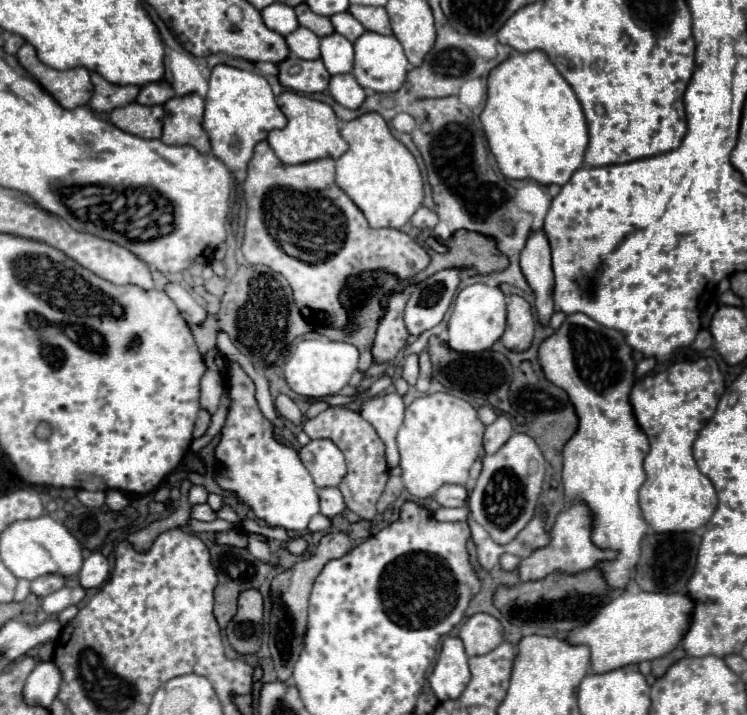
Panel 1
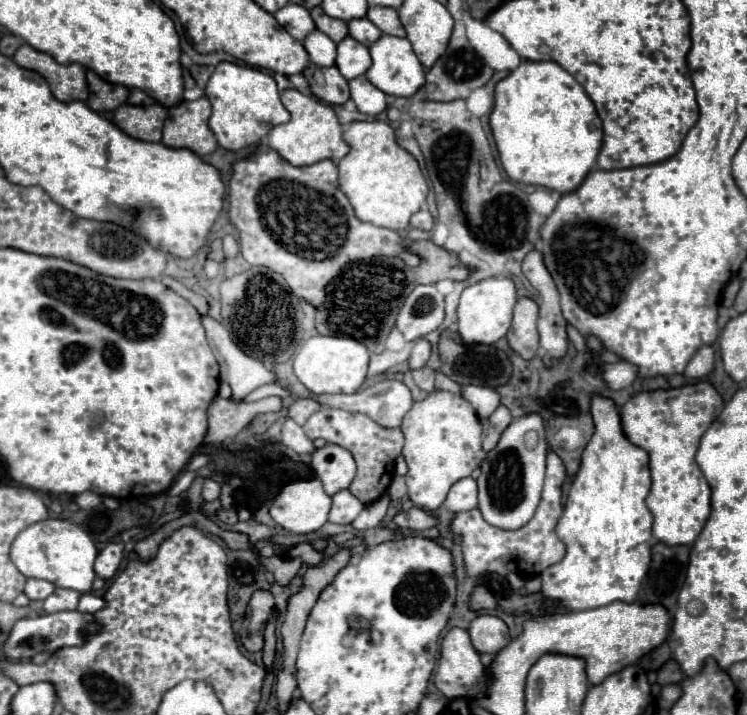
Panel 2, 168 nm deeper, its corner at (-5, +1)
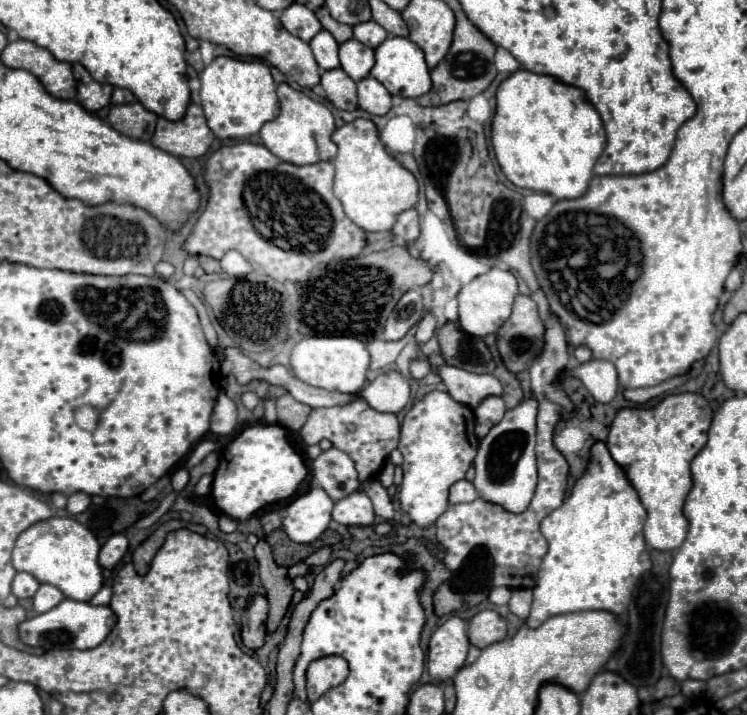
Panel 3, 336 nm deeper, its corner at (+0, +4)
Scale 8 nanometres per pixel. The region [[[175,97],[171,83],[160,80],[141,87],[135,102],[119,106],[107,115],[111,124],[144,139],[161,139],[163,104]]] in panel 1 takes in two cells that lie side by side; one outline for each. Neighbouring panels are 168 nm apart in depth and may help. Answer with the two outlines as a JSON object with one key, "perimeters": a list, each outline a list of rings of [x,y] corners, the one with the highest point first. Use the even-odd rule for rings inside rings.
{"perimeters":[[[[160,80],[141,87],[140,94],[138,94],[135,102],[144,106],[156,106],[163,105],[172,97],[175,97],[175,91],[171,83]]],[[[138,102],[119,106],[107,115],[111,124],[144,139],[161,139],[162,120],[165,110],[163,105],[144,106]]]]}

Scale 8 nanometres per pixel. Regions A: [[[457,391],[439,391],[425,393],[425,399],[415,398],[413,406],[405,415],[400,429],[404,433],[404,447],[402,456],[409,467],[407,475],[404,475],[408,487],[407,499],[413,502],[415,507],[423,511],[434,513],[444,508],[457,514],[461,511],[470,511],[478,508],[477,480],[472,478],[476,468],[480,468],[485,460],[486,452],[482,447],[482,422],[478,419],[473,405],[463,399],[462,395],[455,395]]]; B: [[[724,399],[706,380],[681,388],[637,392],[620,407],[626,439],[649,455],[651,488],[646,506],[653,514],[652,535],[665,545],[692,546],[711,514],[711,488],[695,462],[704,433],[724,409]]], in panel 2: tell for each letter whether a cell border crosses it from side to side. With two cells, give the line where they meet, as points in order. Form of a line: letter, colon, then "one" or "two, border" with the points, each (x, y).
A: two, border (471, 476), (459, 479), (450, 488), (444, 498), (443, 507)
B: one

